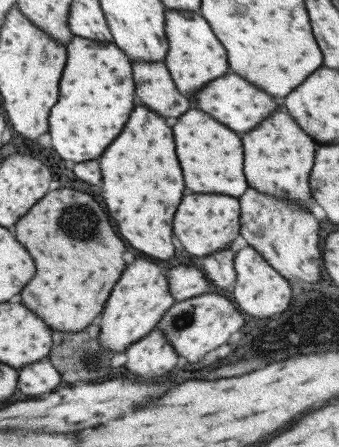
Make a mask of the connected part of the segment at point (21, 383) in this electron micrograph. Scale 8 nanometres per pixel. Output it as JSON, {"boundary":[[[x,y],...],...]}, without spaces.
{"boundary":[[[46,360],[21,366],[18,372],[18,390],[26,396],[52,392],[60,384],[60,373]]]}

